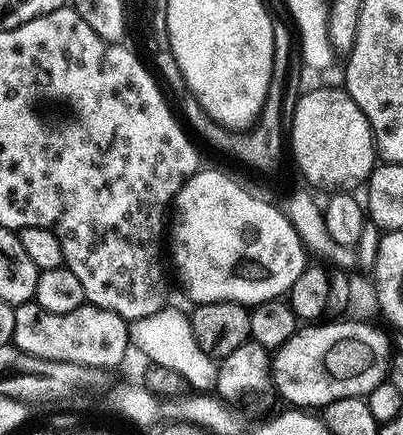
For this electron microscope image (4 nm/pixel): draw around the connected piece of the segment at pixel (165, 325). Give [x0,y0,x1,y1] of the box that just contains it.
[129,307,219,391]

